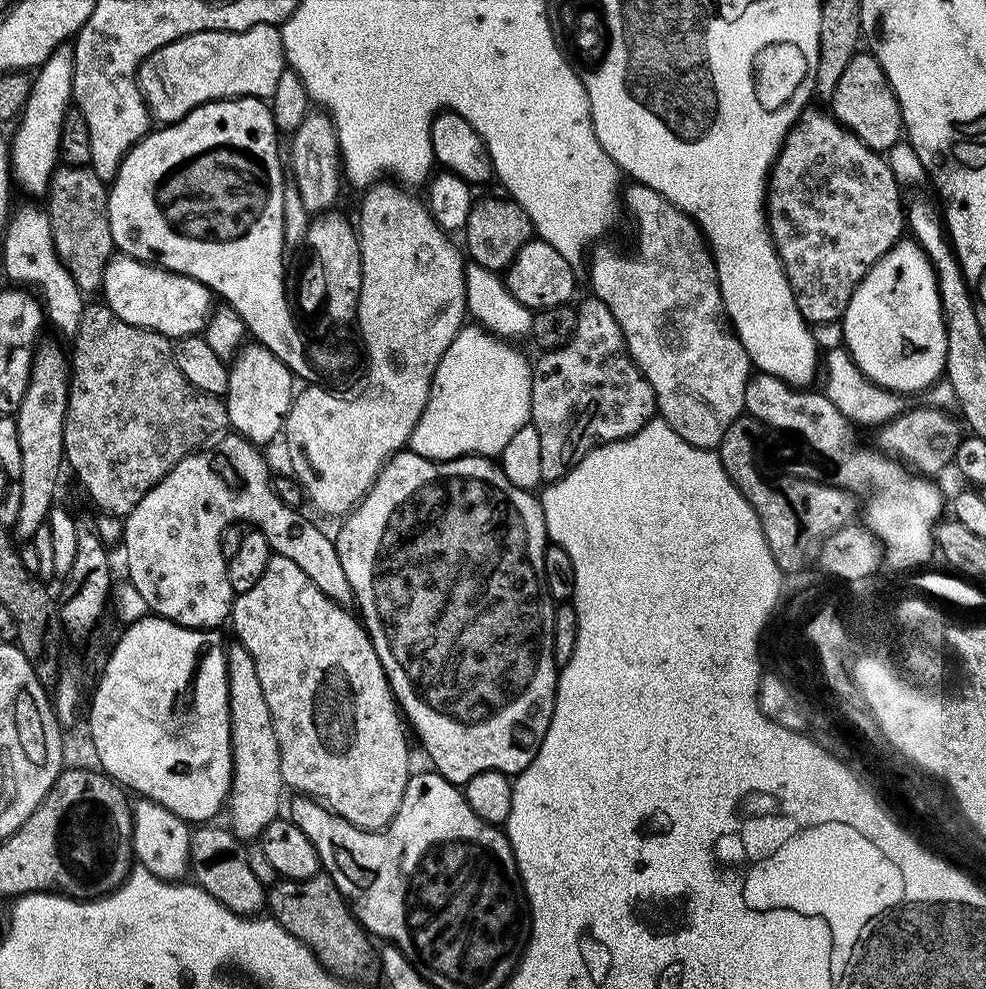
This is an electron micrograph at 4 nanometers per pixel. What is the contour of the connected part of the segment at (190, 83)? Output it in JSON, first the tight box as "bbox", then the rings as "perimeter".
{"bbox":[138,24,285,126],"perimeter":[[[259,24],[241,32],[195,32],[178,38],[140,63],[138,79],[140,93],[148,103],[149,113],[155,119],[157,116],[161,125],[167,126],[190,114],[190,110],[209,104],[211,100],[227,100],[237,96],[271,98],[285,67],[284,37],[281,29],[275,24]]]}

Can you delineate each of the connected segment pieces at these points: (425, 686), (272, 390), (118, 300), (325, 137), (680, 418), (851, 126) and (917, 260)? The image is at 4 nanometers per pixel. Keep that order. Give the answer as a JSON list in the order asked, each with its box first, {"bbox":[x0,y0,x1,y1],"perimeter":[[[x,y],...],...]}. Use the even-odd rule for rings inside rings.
[{"bbox":[334,450,558,786],"perimeter":[[[401,450],[384,463],[384,469],[376,475],[376,481],[373,482],[371,490],[366,493],[364,499],[351,512],[343,517],[342,523],[344,525],[341,526],[340,533],[334,537],[334,543],[338,550],[338,562],[342,562],[342,570],[346,570],[346,582],[350,582],[352,587],[355,607],[360,607],[361,613],[359,612],[359,615],[362,617],[364,627],[368,629],[369,633],[375,634],[377,637],[379,637],[378,635],[384,636],[384,648],[383,644],[377,647],[376,653],[378,658],[384,663],[384,670],[388,673],[388,685],[392,688],[392,695],[396,697],[396,702],[403,719],[410,725],[411,731],[412,728],[416,731],[416,736],[420,739],[420,744],[424,747],[425,754],[432,759],[431,767],[439,772],[440,775],[445,776],[450,783],[457,786],[464,785],[470,778],[474,778],[474,774],[482,774],[486,770],[494,770],[495,772],[505,774],[524,772],[526,766],[530,766],[530,762],[538,754],[538,750],[546,738],[546,730],[550,726],[552,715],[554,714],[554,706],[556,705],[556,685],[558,683],[558,665],[554,658],[554,646],[552,645],[557,605],[548,594],[546,578],[544,577],[544,555],[550,541],[548,539],[548,531],[546,530],[546,522],[544,521],[544,511],[540,509],[539,499],[529,489],[515,488],[510,482],[510,478],[506,478],[506,474],[495,459],[486,456],[460,456],[456,460],[427,460],[422,458],[417,452]]]},{"bbox":[226,342,294,446],"perimeter":[[[248,342],[232,357],[228,370],[226,407],[228,423],[239,435],[257,446],[265,446],[284,431],[284,420],[294,395],[292,372],[266,346]]]},{"bbox":[102,254,214,338],"perimeter":[[[123,254],[113,255],[108,261],[104,271],[102,300],[114,315],[122,318],[122,322],[154,330],[169,338],[203,333],[214,307],[214,293],[202,282]]]},{"bbox":[290,110,342,214],"perimeter":[[[312,110],[309,111],[308,115],[302,118],[301,125],[298,126],[296,132],[291,133],[290,140],[292,140],[292,168],[290,164],[290,172],[294,175],[294,181],[296,186],[300,192],[300,196],[305,202],[305,208],[310,214],[319,214],[325,211],[329,211],[335,204],[333,204],[338,196],[338,192],[340,190],[340,180],[342,184],[342,161],[340,158],[340,143],[338,142],[338,138],[336,137],[336,125],[332,122],[332,117],[328,115],[327,112],[323,110]]]},{"bbox":[590,183,754,450],"perimeter":[[[629,183],[622,192],[622,204],[630,215],[636,219],[640,229],[647,228],[650,232],[655,232],[658,240],[655,248],[646,239],[642,238],[638,242],[639,252],[633,256],[615,256],[608,248],[597,247],[591,253],[590,264],[592,260],[592,288],[591,295],[597,296],[602,302],[606,302],[606,306],[610,310],[610,314],[614,314],[614,318],[618,322],[618,326],[624,335],[626,351],[632,357],[633,362],[640,367],[640,372],[648,379],[650,386],[656,395],[656,406],[659,415],[668,423],[671,428],[676,431],[686,442],[690,442],[699,448],[707,448],[709,450],[719,449],[720,443],[724,440],[726,430],[730,430],[730,426],[735,420],[741,419],[744,412],[744,395],[746,394],[746,386],[750,379],[750,373],[753,371],[754,365],[748,359],[746,350],[742,346],[742,342],[736,336],[735,331],[729,321],[728,313],[724,310],[724,299],[720,293],[720,283],[718,282],[718,274],[716,273],[716,262],[712,259],[712,253],[708,246],[708,241],[704,238],[704,233],[696,225],[696,221],[686,213],[681,212],[679,208],[675,208],[673,204],[663,196],[660,192],[650,190],[650,186]]]},{"bbox":[830,50,904,153],"perimeter":[[[860,50],[850,58],[846,70],[842,70],[842,78],[838,78],[838,86],[832,91],[830,103],[831,115],[835,116],[837,122],[874,151],[887,153],[887,148],[894,147],[902,140],[904,119],[900,104],[882,66],[871,52]]]},{"bbox":[842,238,946,394],"perimeter":[[[901,238],[858,282],[842,317],[843,347],[878,386],[909,394],[931,389],[945,375],[946,326],[932,263],[911,238]]]}]

